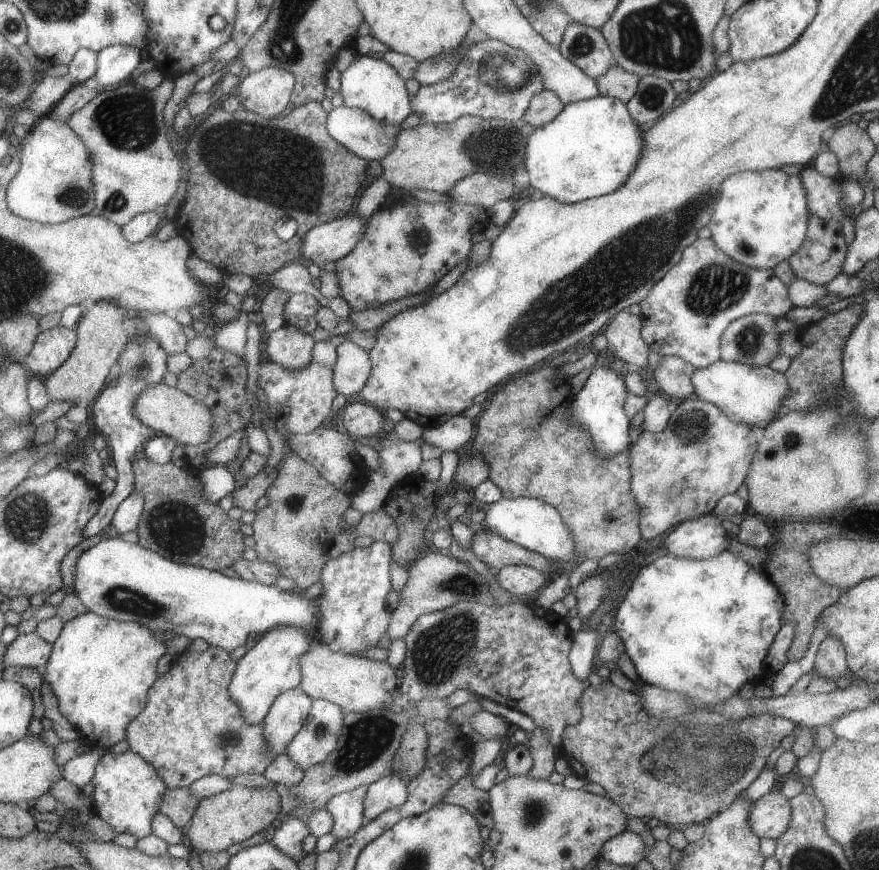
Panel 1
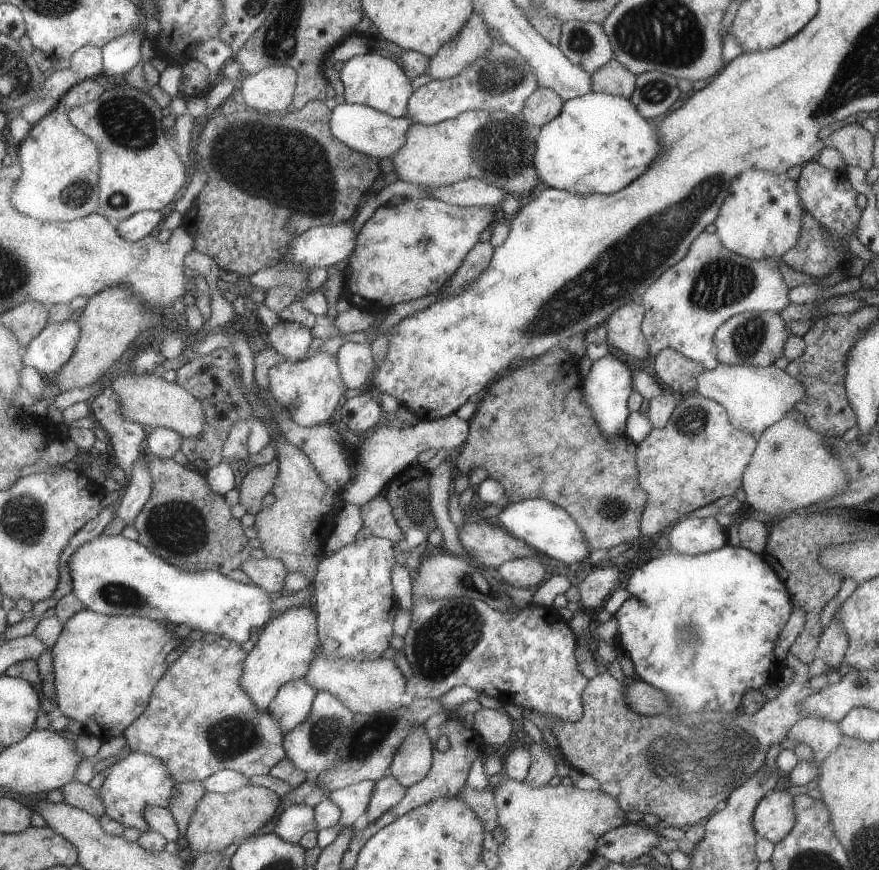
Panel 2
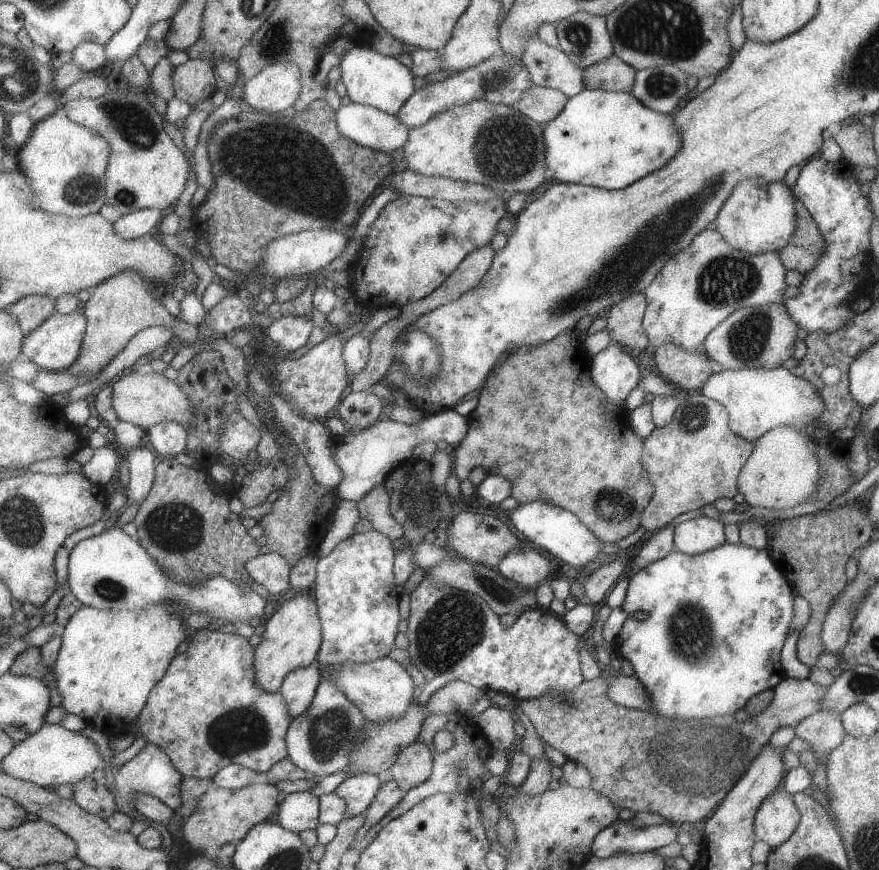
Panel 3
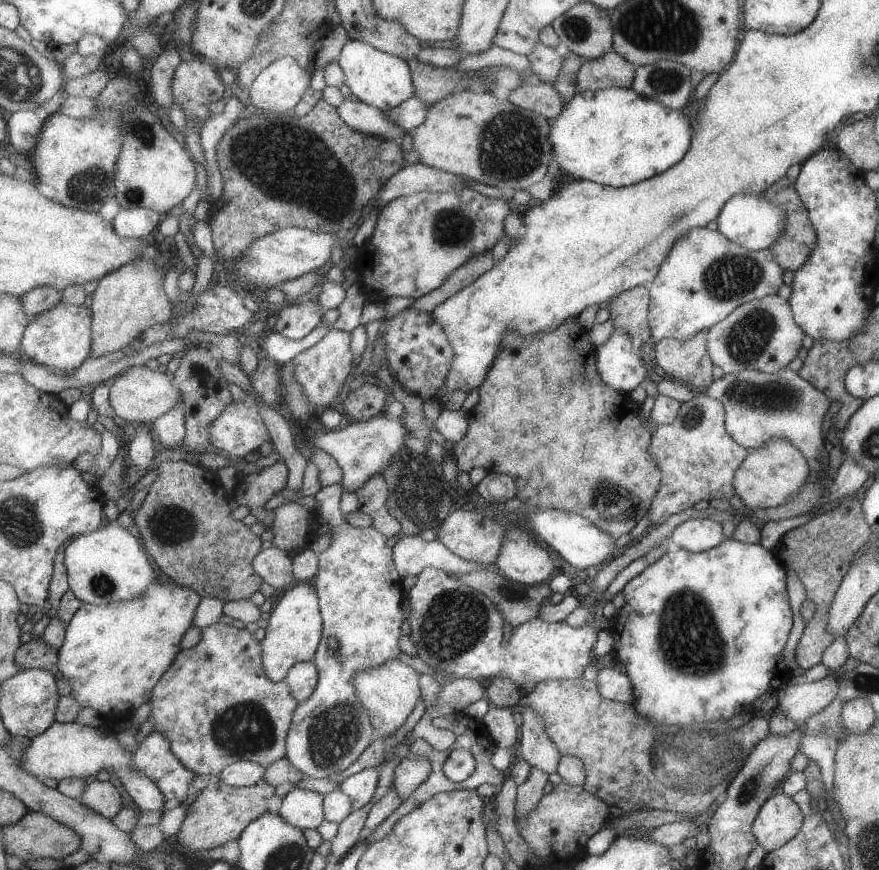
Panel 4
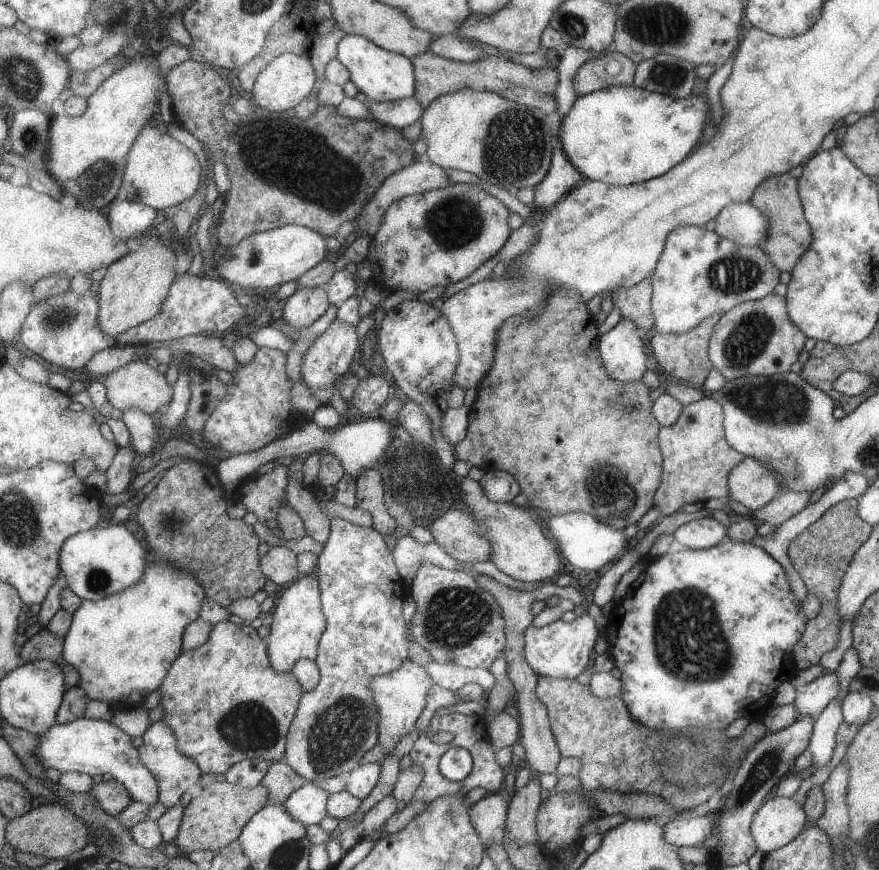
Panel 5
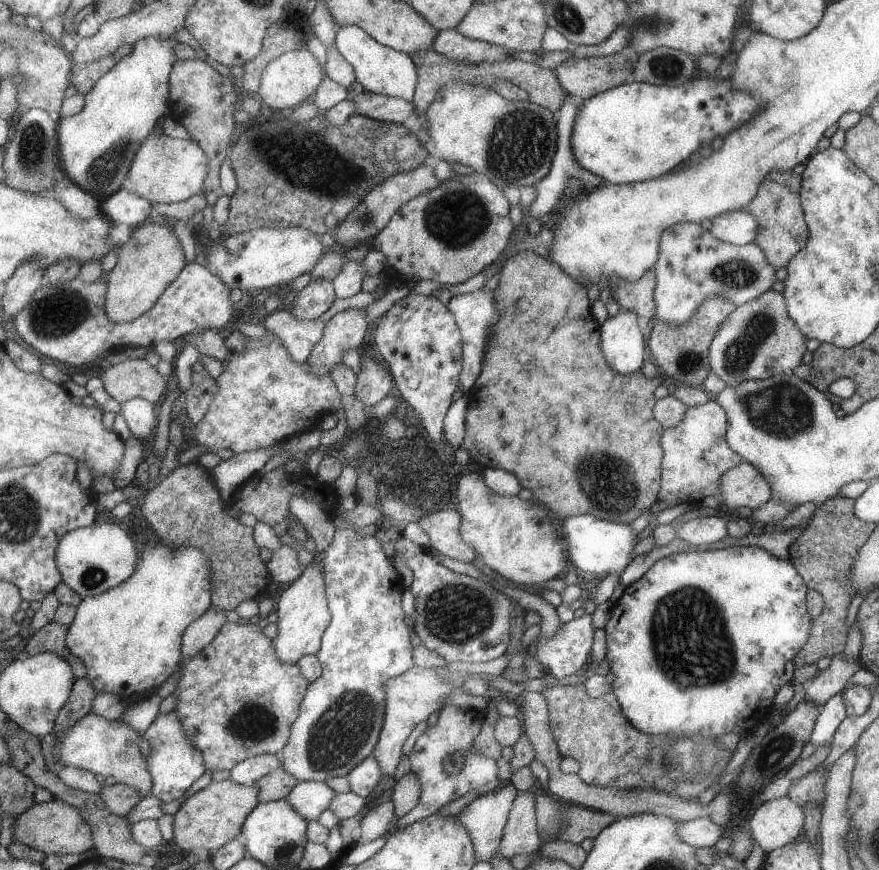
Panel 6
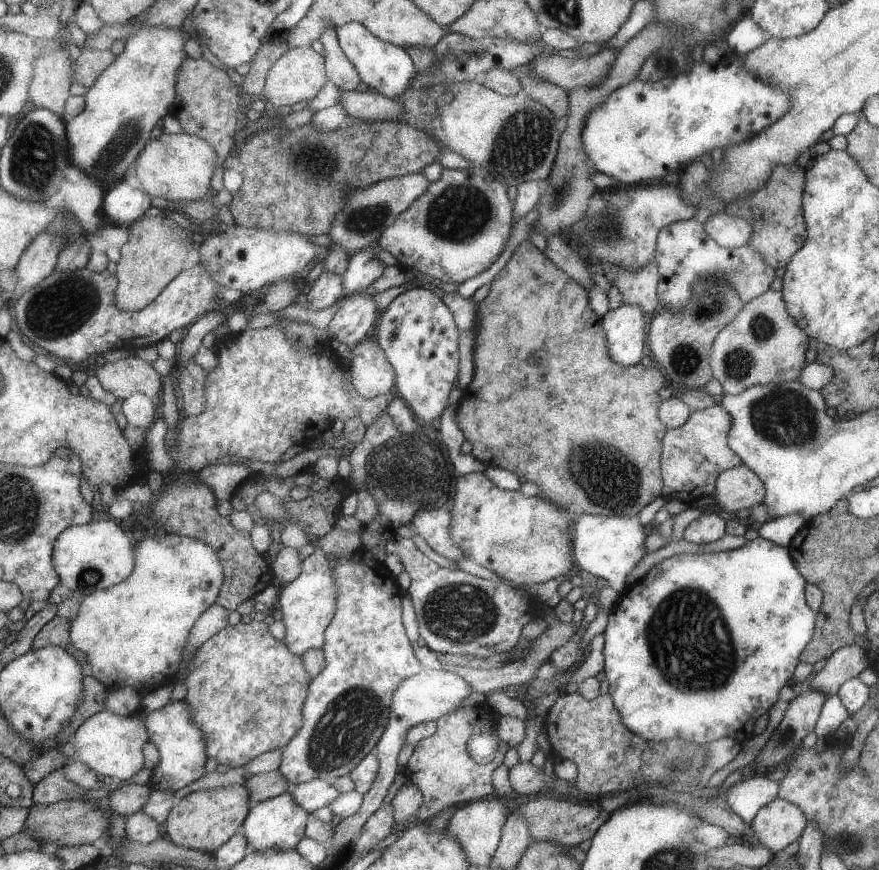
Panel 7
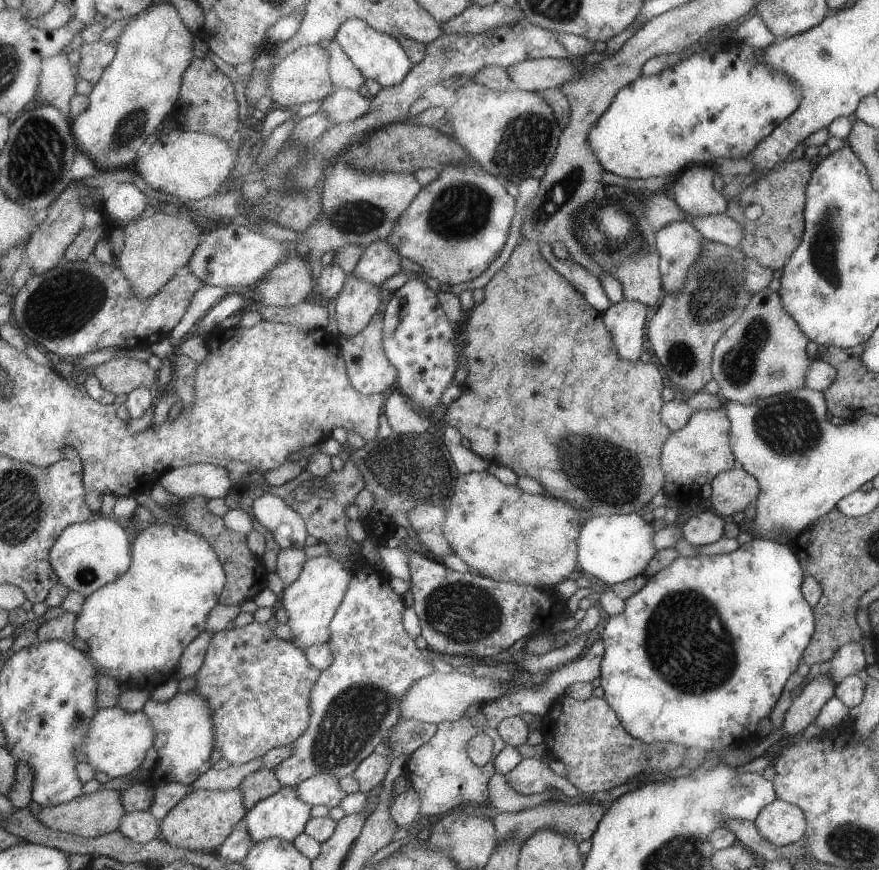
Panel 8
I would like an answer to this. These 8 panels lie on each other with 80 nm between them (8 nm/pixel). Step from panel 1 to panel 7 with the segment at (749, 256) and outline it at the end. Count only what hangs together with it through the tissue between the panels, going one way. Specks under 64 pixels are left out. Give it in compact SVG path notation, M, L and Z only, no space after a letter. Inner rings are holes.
M724 211L711 214L702 226L709 238L726 248L745 245L752 236L753 228L750 217L729 216Z

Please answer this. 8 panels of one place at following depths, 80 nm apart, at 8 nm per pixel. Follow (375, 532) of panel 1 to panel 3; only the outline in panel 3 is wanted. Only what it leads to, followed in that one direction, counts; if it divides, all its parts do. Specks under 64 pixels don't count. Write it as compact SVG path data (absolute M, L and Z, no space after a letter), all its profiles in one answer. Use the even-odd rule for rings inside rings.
M379 483L379 486L375 486L358 502L358 507L362 518L372 522L375 530L395 540L407 532L406 528L393 516L390 502L388 488L383 483Z

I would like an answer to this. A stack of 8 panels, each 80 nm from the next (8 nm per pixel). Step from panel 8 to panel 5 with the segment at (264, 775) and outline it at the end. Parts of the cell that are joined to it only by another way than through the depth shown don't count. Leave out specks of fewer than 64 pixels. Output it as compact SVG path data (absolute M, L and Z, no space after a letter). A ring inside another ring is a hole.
M284 759L271 765L270 771L260 784L269 789L269 801L280 804L307 782L309 781L295 772L295 769Z

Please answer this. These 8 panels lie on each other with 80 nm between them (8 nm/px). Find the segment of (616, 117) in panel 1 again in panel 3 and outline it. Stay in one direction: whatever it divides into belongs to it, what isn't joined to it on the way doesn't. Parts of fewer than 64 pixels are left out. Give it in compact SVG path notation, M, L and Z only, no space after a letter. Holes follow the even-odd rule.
M583 89L569 97L563 110L544 124L544 162L553 170L552 182L577 183L600 189L615 190L647 177L672 160L682 146L674 118L646 107L630 92Z

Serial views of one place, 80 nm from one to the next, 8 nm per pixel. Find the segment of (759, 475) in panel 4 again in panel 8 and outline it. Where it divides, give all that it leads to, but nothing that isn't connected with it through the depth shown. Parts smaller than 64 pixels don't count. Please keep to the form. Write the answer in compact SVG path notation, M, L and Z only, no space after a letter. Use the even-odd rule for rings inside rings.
M733 468L718 473L711 485L711 496L706 500L709 509L720 516L742 512L760 494L760 484L744 468Z

